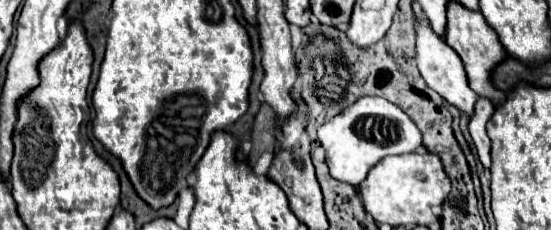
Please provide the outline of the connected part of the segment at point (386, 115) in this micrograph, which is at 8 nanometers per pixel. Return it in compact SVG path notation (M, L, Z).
M362 97L348 105L318 129L318 139L326 151L330 175L354 187L358 187L366 179L366 173L386 155L414 153L422 147L422 133L416 123L396 103L384 97Z

